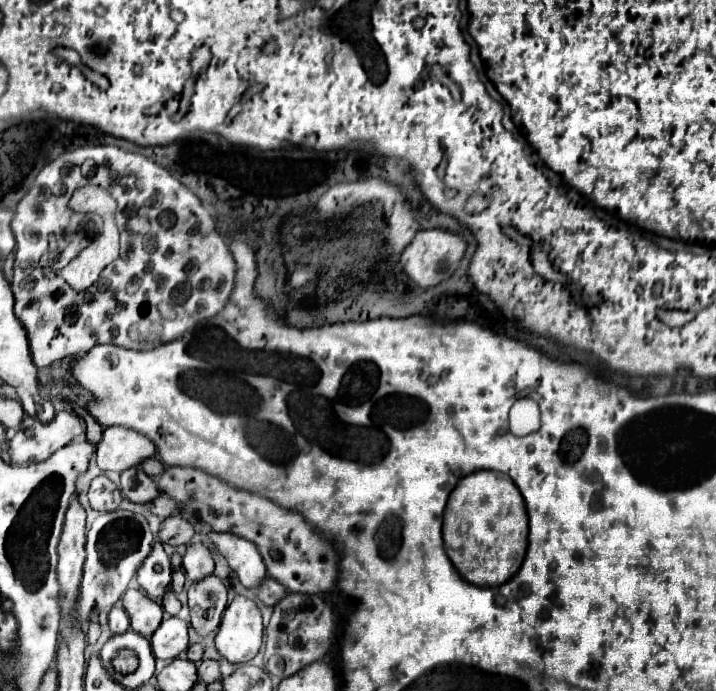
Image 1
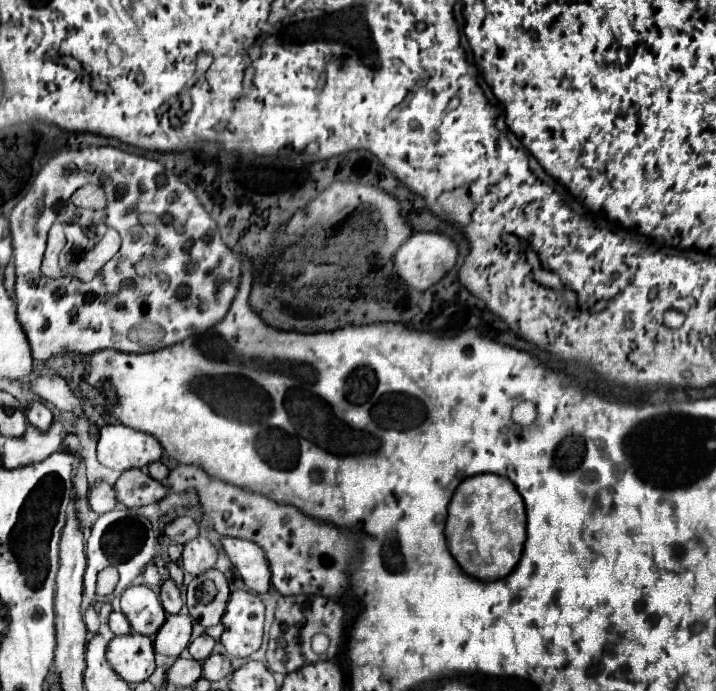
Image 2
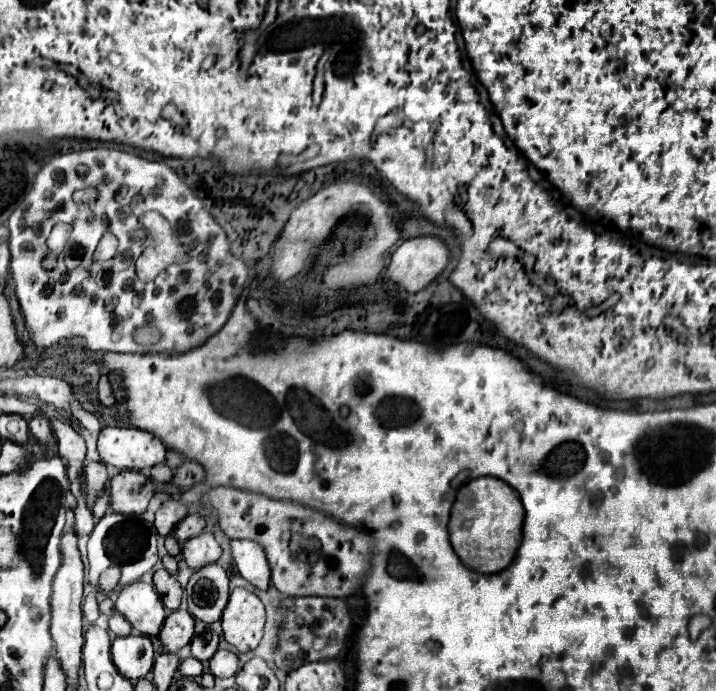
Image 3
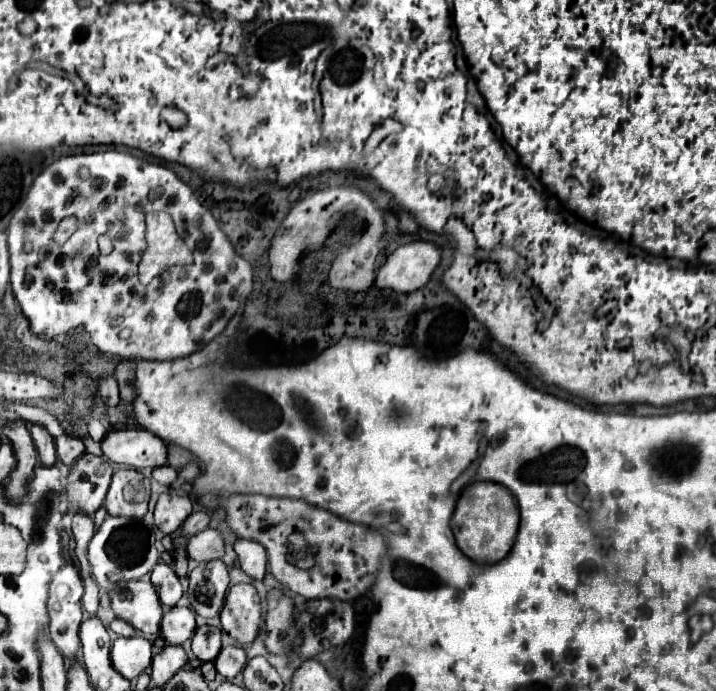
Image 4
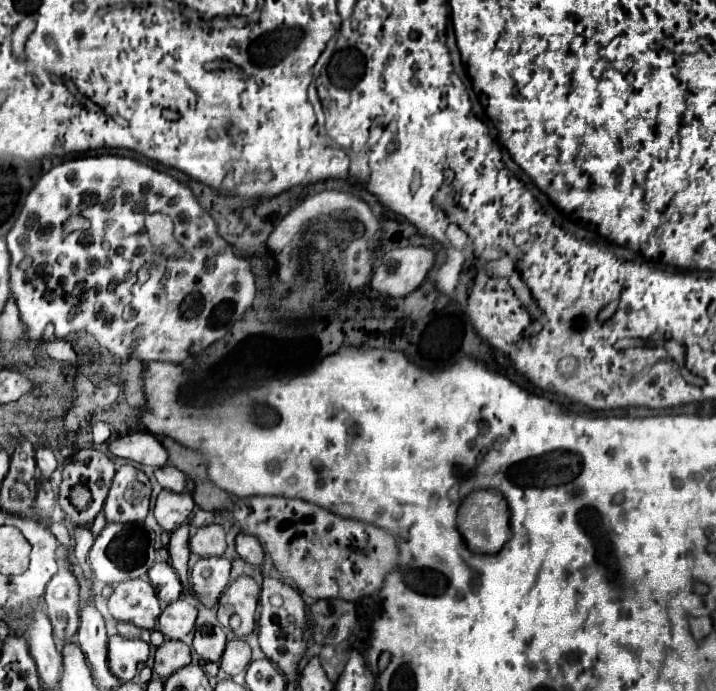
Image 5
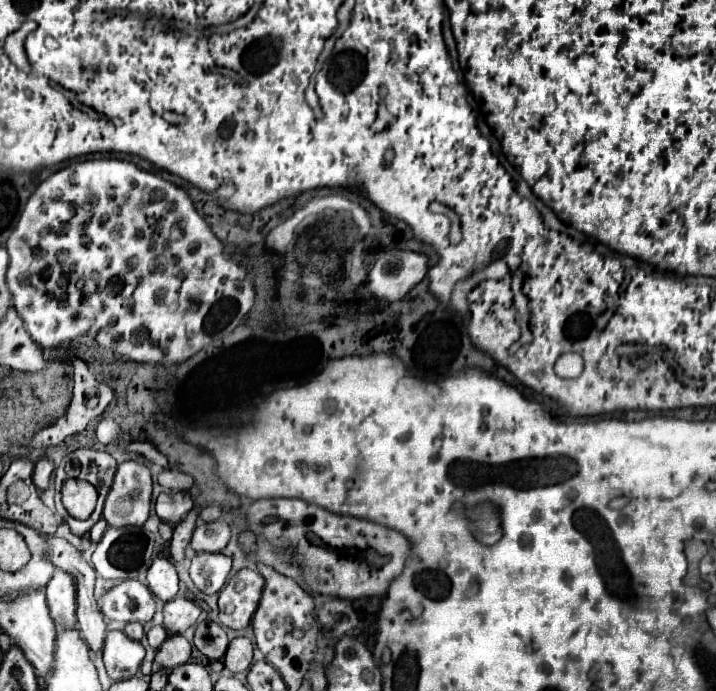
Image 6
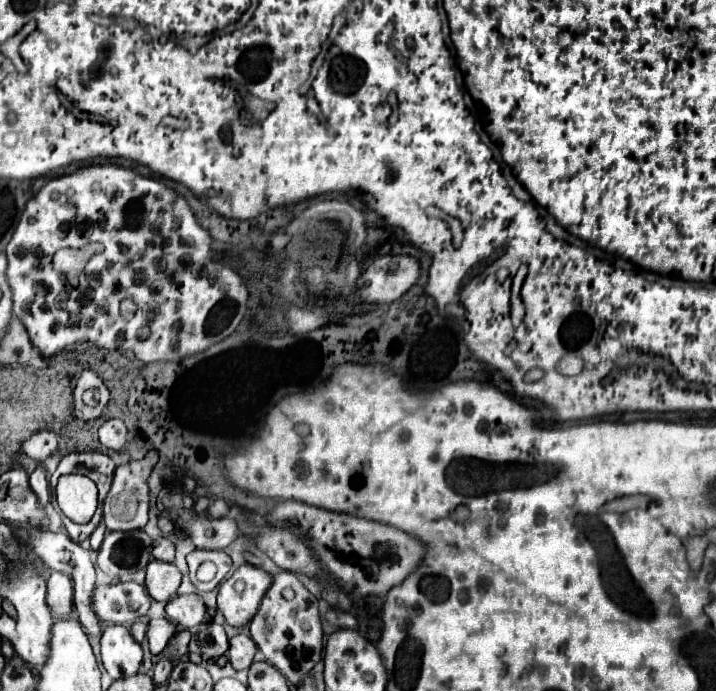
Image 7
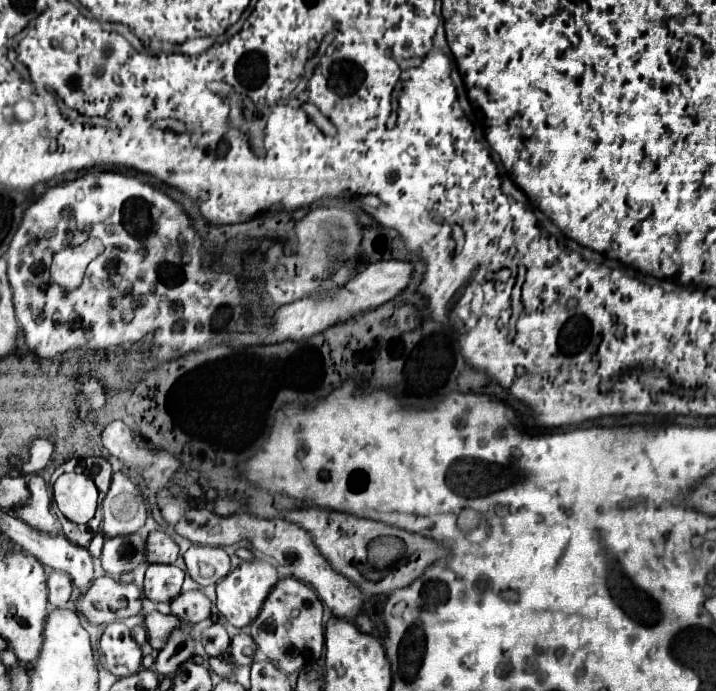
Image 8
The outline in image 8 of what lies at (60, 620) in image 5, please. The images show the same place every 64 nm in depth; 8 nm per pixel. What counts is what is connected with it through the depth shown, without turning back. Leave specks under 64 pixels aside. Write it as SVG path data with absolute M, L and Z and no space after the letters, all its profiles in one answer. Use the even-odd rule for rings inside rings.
M50 572L48 574L48 602L50 606L64 608L70 602L72 594L72 580L64 572Z

